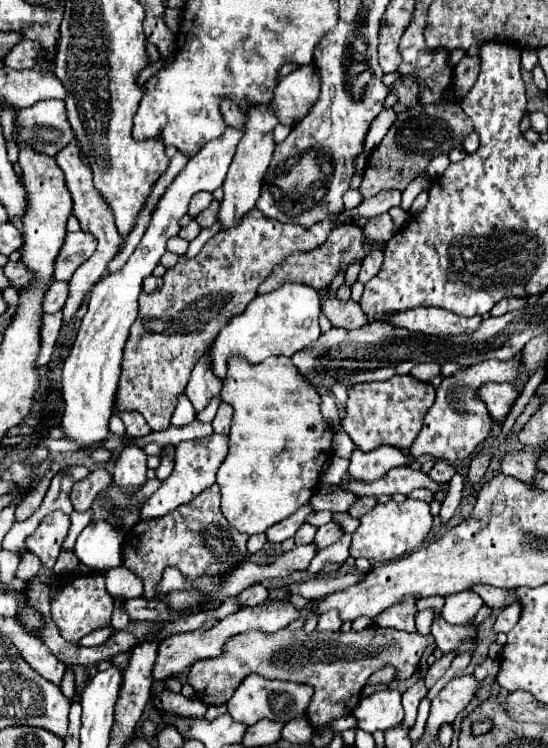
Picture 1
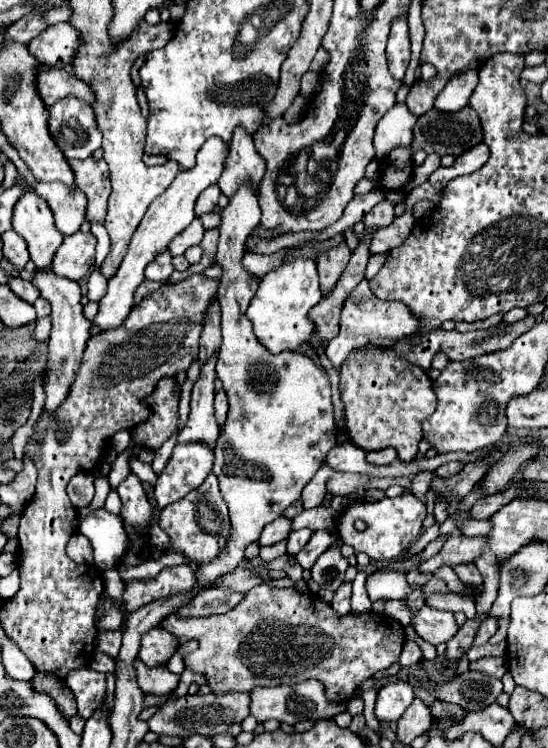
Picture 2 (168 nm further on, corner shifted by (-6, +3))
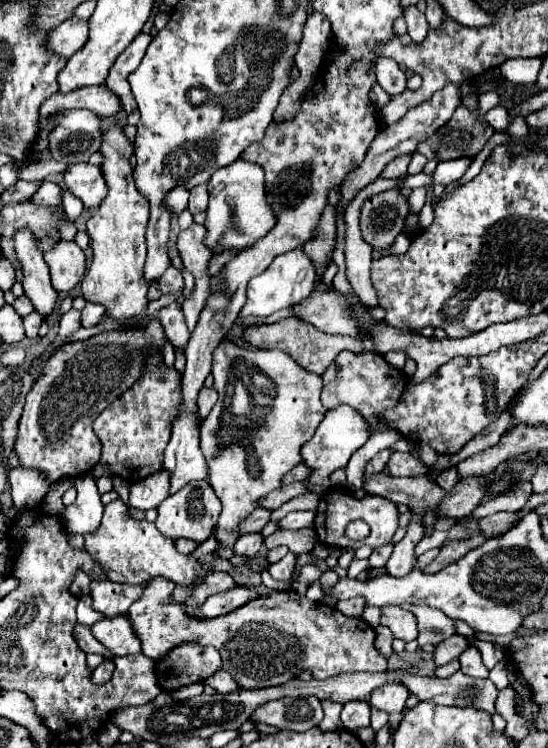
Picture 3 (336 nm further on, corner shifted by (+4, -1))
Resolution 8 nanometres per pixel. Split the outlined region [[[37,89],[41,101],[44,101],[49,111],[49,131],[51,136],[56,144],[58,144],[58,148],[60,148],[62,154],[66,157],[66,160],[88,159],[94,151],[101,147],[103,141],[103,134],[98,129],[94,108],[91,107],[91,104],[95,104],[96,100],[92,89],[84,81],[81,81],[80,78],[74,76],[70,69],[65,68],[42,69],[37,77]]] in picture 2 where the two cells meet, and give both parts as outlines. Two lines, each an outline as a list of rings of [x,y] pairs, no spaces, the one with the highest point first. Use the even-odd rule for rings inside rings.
[[[65,68],[42,69],[37,77],[37,89],[41,101],[44,101],[47,108],[67,96],[75,96],[88,104],[95,104],[96,100],[88,84],[74,76],[70,69]]]
[[[67,96],[48,111],[49,131],[66,160],[88,159],[101,147],[103,134],[91,104]]]

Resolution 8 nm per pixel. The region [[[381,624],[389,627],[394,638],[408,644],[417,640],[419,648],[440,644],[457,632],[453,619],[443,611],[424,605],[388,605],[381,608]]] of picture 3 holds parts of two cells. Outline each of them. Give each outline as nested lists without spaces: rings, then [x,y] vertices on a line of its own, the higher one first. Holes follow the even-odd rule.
[[[405,604],[402,608],[414,613],[415,620],[418,620],[417,643],[419,648],[427,644],[440,644],[457,633],[453,619],[446,616],[443,611],[424,605],[412,604]]]
[[[394,605],[384,606],[381,610],[381,624],[389,627],[395,639],[407,644],[414,639],[418,640],[418,620],[415,620],[414,613]]]

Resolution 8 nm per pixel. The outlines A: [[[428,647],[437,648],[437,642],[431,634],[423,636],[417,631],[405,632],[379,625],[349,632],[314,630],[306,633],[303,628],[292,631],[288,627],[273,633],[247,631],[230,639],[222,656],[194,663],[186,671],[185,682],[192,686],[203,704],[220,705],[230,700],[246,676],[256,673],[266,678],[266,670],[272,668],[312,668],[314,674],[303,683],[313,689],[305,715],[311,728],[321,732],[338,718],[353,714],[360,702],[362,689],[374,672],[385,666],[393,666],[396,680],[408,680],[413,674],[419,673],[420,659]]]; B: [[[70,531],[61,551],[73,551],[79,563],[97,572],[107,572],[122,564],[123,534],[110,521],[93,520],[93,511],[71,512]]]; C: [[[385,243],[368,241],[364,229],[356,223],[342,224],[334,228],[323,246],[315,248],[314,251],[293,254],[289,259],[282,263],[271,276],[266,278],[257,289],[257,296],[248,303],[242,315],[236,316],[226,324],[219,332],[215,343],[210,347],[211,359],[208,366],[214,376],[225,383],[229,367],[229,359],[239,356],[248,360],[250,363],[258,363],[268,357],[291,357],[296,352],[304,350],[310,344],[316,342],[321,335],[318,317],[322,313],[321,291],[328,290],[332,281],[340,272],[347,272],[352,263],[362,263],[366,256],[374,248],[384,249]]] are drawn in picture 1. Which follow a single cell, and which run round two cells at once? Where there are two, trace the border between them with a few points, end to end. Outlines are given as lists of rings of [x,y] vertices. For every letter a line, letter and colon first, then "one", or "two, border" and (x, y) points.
A: one
B: two, border (93, 520), (75, 539), (73, 551)
C: two, border (320, 291), (304, 283), (286, 281), (267, 293), (257, 295)

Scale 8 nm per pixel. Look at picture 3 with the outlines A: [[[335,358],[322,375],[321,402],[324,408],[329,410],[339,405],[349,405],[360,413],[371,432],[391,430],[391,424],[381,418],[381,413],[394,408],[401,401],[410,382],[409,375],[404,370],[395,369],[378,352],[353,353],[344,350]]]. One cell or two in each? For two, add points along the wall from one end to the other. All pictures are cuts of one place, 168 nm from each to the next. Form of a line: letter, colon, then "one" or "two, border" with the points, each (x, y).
A: one

